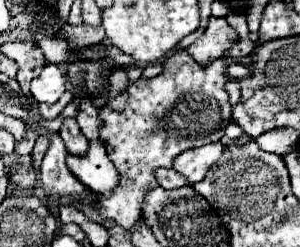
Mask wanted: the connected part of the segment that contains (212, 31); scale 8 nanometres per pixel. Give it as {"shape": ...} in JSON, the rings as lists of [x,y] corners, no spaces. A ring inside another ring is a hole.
{"shape":[[[211,17],[209,19],[209,27],[207,31],[193,43],[187,47],[187,53],[199,63],[199,65],[209,65],[215,59],[223,57],[223,53],[227,49],[231,49],[231,45],[235,43],[237,33],[233,27],[229,27],[229,23],[221,17]]]}

